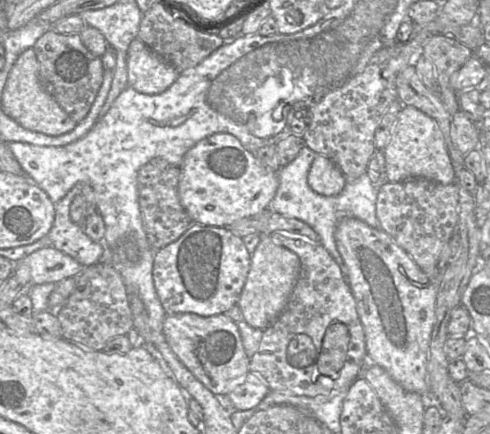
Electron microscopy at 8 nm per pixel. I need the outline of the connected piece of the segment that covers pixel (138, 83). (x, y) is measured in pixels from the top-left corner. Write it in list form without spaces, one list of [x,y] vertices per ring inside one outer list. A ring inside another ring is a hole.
[[[135,37],[127,51],[128,85],[144,94],[160,94],[179,77],[169,62]]]

